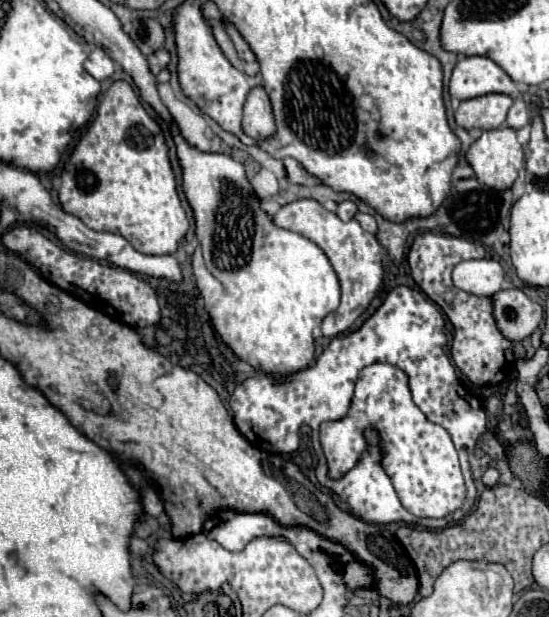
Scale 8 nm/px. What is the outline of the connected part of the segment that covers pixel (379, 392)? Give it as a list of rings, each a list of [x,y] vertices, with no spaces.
[[[382,362],[366,366],[356,382],[348,416],[336,420],[336,430],[338,422],[342,420],[344,434],[338,432],[338,456],[326,456],[328,476],[332,480],[340,480],[344,472],[350,472],[356,466],[356,462],[344,462],[344,446],[350,442],[356,446],[358,440],[360,444],[364,442],[370,446],[366,432],[374,430],[378,434],[378,448],[382,452],[382,466],[390,476],[402,506],[410,514],[420,518],[444,518],[462,506],[466,488],[452,438],[442,426],[432,424],[426,416],[422,416],[420,408],[416,408],[406,372]]]

